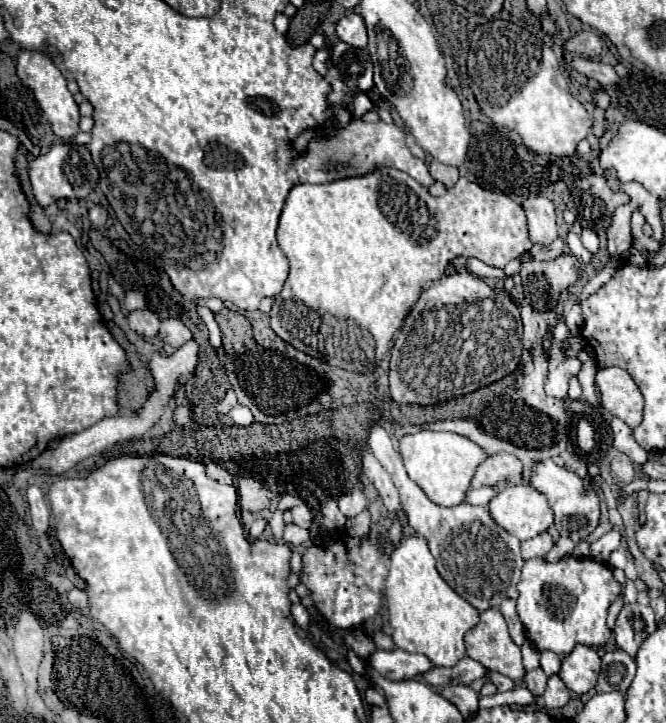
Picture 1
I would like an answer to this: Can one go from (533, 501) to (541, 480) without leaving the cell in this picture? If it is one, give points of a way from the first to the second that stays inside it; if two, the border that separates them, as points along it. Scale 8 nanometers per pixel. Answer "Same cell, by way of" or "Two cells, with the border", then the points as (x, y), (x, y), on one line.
Two cells, with the border (530, 484), (536, 491), (539, 491), (540, 493), (542, 493), (542, 495), (546, 496), (548, 505), (550, 506), (550, 509), (553, 513), (553, 523)

